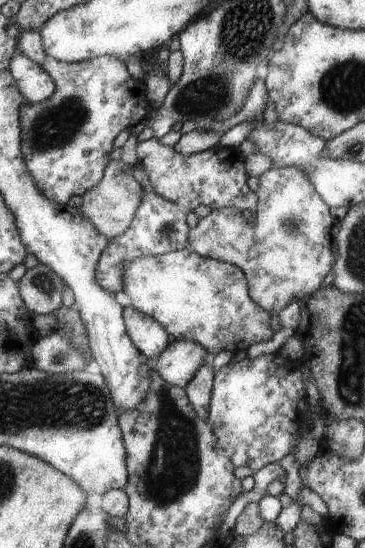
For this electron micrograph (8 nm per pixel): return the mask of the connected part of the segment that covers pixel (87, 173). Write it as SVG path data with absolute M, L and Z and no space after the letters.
M103 55L100 57L95 57L85 62L80 63L66 63L63 61L58 61L53 57L46 59L42 65L44 69L53 77L55 84L57 85L54 90L54 94L50 96L49 99L41 103L25 103L21 108L21 127L22 127L22 157L26 161L26 167L29 172L34 176L38 188L48 199L58 202L59 204L66 205L73 196L82 196L85 192L89 191L90 188L97 187L101 178L103 178L103 172L107 168L110 160L114 157L115 149L113 146L115 144L113 141L117 138L119 132L123 130L132 130L139 122L144 121L153 109L152 102L146 95L145 84L134 78L127 71L125 62L123 62L119 57L113 55Z

